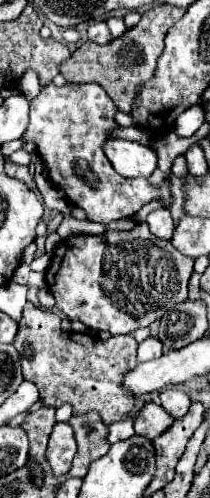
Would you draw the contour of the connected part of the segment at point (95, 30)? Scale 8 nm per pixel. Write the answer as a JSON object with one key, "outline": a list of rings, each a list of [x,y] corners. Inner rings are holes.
{"outline":[[[97,21],[93,25],[89,25],[89,39],[95,43],[107,43],[111,41],[111,33],[107,29],[105,21]]]}

